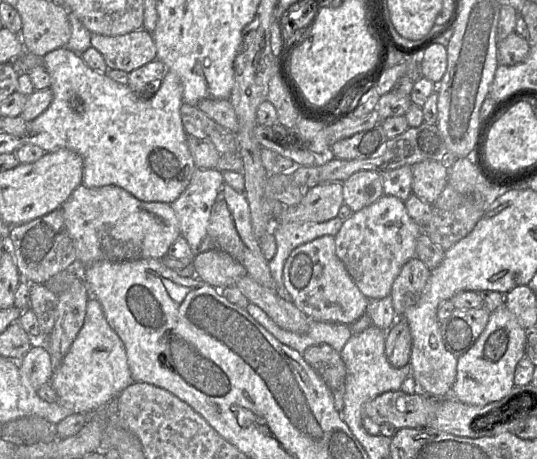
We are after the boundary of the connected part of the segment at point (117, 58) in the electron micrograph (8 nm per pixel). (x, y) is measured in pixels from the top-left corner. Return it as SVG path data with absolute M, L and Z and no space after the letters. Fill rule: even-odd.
M143 28L118 36L91 33L90 43L102 54L108 70L129 73L157 59L153 36Z

